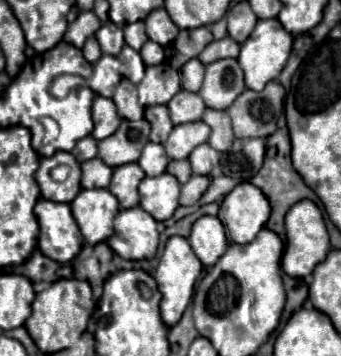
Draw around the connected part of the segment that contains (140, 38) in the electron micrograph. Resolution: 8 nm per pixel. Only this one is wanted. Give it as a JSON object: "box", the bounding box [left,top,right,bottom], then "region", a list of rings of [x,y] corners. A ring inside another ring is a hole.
{"box":[124,22,148,50],"region":[[[134,22],[134,24],[126,24],[124,28],[124,42],[128,46],[132,46],[134,50],[140,50],[142,44],[148,40],[146,32],[144,32],[144,22]]]}

